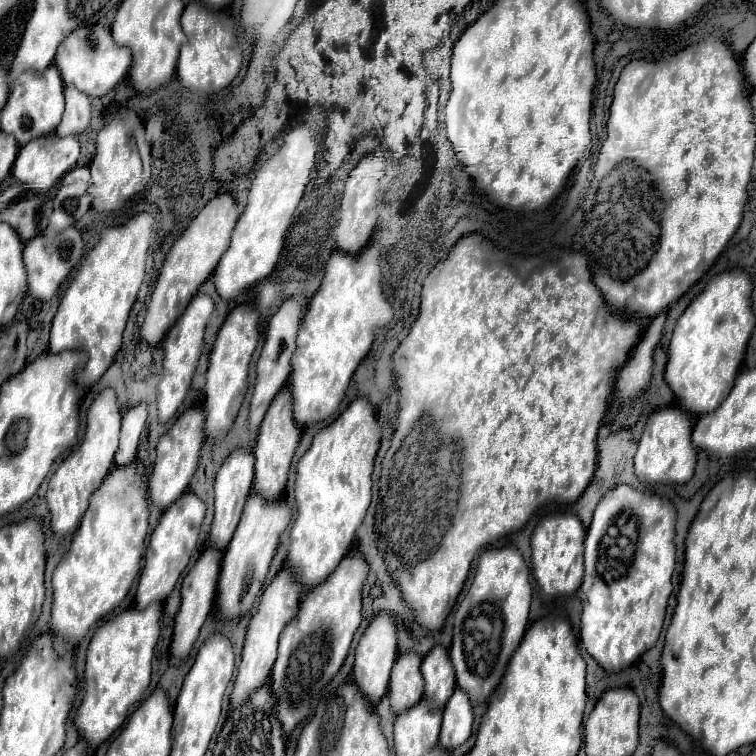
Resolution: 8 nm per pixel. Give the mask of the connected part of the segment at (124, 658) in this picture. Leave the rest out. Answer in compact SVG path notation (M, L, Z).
M150 604L144 610L124 610L122 614L98 626L88 646L84 670L84 698L74 718L74 726L86 740L90 752L106 742L124 724L128 708L142 700L142 694L146 692L152 678L154 646L160 636L160 614L160 604Z

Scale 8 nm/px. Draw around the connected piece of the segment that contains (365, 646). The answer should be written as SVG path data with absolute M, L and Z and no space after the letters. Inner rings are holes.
M378 614L370 626L366 628L366 632L362 634L358 648L356 648L356 662L354 662L354 682L360 688L360 692L372 702L378 704L382 700L382 696L388 690L388 678L390 678L390 670L396 662L398 650L396 650L396 624L394 618L388 614Z

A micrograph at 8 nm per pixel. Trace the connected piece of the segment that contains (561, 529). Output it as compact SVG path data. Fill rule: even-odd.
M556 514L544 518L530 540L534 578L546 596L572 596L584 576L584 536L586 530L576 514Z

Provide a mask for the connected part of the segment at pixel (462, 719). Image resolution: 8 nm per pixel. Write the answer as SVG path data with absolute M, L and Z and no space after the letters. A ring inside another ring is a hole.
M454 690L450 702L444 708L444 722L440 732L440 748L454 750L460 744L464 744L472 734L472 704L468 700L468 694L464 690Z

